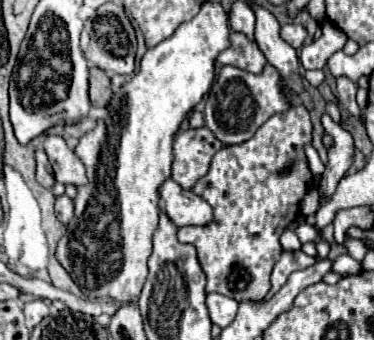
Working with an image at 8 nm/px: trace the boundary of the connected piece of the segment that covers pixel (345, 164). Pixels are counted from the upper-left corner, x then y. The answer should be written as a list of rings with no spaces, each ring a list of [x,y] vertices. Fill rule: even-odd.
[[[326,112],[322,114],[322,126],[334,138],[334,146],[332,150],[328,150],[328,164],[326,164],[326,170],[322,174],[320,188],[318,188],[320,204],[326,204],[332,198],[340,178],[346,174],[346,170],[352,164],[354,142],[352,142],[352,136],[340,124],[336,124]]]

